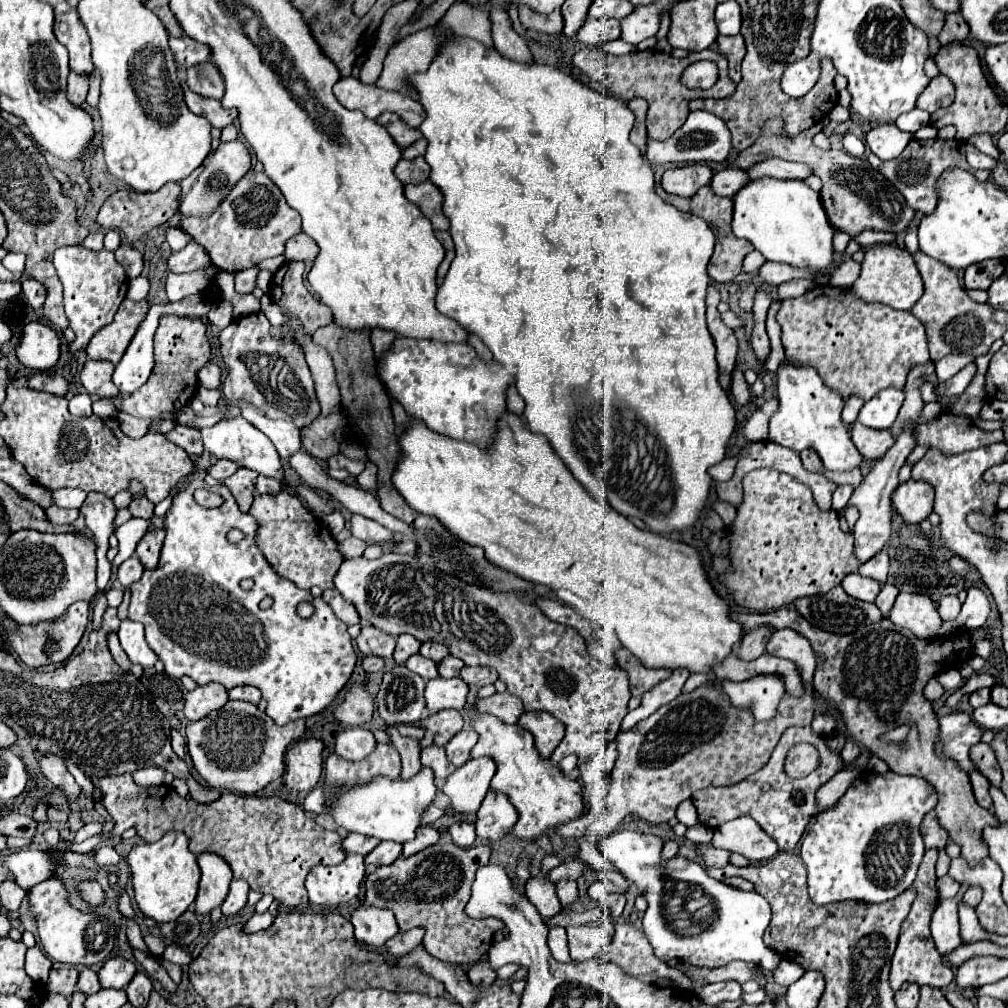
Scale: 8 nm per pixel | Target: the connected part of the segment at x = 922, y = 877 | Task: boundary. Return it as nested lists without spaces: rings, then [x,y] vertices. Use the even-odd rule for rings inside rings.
[[[926,850],[922,858],[922,866],[918,868],[918,876],[914,880],[914,890],[916,890],[916,900],[912,904],[912,910],[908,918],[902,922],[900,936],[898,936],[898,946],[892,958],[892,970],[890,970],[890,986],[892,990],[898,990],[904,982],[918,984],[918,986],[934,986],[934,988],[944,988],[952,982],[954,972],[950,966],[946,966],[934,946],[934,940],[930,936],[930,918],[932,912],[938,904],[938,890],[936,890],[936,874],[934,866],[938,860],[936,850]]]

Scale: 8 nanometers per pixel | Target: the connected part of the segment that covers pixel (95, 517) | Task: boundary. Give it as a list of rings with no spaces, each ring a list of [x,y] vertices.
[[[88,494],[86,506],[80,510],[86,518],[86,526],[92,532],[94,544],[96,544],[96,558],[98,558],[98,594],[94,602],[94,630],[102,628],[102,616],[108,608],[106,602],[106,588],[110,580],[110,568],[112,564],[106,560],[108,552],[108,538],[114,534],[114,502],[112,498],[106,498],[104,494]]]

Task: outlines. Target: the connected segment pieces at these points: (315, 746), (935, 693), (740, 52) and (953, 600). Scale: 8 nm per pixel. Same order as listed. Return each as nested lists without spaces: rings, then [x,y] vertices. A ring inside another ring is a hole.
[[[316,738],[298,740],[286,752],[286,786],[310,792],[322,774],[322,742]]]
[[[930,678],[928,684],[924,686],[924,698],[930,700],[930,702],[934,702],[934,700],[938,700],[942,694],[944,694],[942,686],[938,686],[938,682],[934,682],[934,678]]]
[[[740,34],[736,36],[718,36],[718,48],[720,48],[720,54],[724,54],[728,58],[728,64],[730,64],[730,78],[734,82],[740,80],[740,62],[746,54],[746,46],[744,46],[744,38]]]
[[[944,596],[940,602],[938,602],[938,612],[940,612],[940,618],[942,620],[954,620],[960,612],[960,602],[956,596]]]

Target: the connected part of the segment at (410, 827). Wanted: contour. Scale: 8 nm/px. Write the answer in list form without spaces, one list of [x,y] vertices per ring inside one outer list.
[[[422,768],[416,776],[402,780],[398,778],[386,778],[386,776],[374,776],[370,782],[358,784],[358,786],[338,786],[332,794],[324,794],[322,786],[316,786],[304,800],[304,810],[316,812],[316,814],[330,814],[334,822],[348,832],[358,832],[364,836],[374,836],[380,840],[392,840],[392,842],[408,842],[416,836],[416,830],[420,828],[420,820],[428,804],[432,804],[432,798],[436,794],[434,784],[434,772],[430,768]]]

